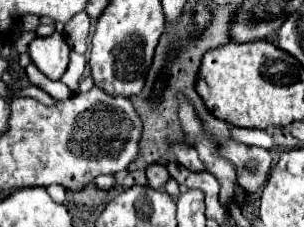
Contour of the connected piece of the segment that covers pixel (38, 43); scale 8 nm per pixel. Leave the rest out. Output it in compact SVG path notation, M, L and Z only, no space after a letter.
M53 33L49 37L37 37L29 45L29 57L37 65L37 69L53 79L59 81L69 65L69 45L61 33Z

